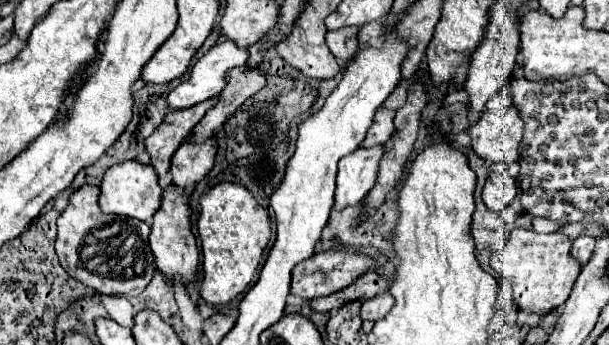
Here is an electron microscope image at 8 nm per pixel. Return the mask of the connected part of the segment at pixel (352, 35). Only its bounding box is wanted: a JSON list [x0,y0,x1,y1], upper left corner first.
[326,26,358,62]

